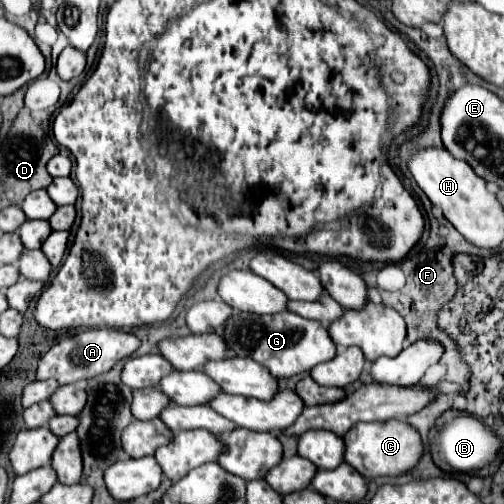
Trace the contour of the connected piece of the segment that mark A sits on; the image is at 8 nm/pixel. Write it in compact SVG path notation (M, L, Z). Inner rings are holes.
M85 329L73 337L61 339L57 345L53 345L39 361L37 367L37 379L57 379L61 385L75 383L79 379L91 379L95 375L101 375L109 371L117 361L127 359L131 353L135 353L141 345L141 339L133 333L119 331L119 329Z

